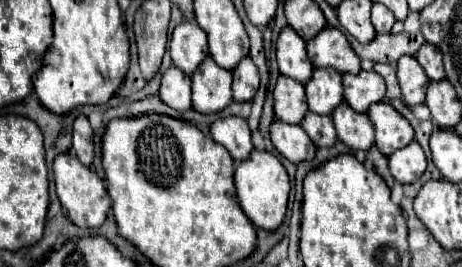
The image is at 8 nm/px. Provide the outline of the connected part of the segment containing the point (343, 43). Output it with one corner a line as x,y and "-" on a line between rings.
324,28
322,34
314,40
308,40
308,58
316,68
334,68
340,74
358,74
360,58
350,48
350,42
346,40
342,30
336,28

